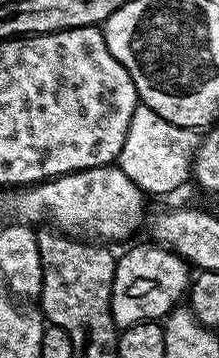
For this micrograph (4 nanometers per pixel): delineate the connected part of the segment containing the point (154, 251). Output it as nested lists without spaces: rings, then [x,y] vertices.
[[[154,243],[135,245],[115,263],[111,310],[116,326],[126,327],[142,321],[166,318],[180,304],[179,296],[189,289],[189,266],[183,258]]]

